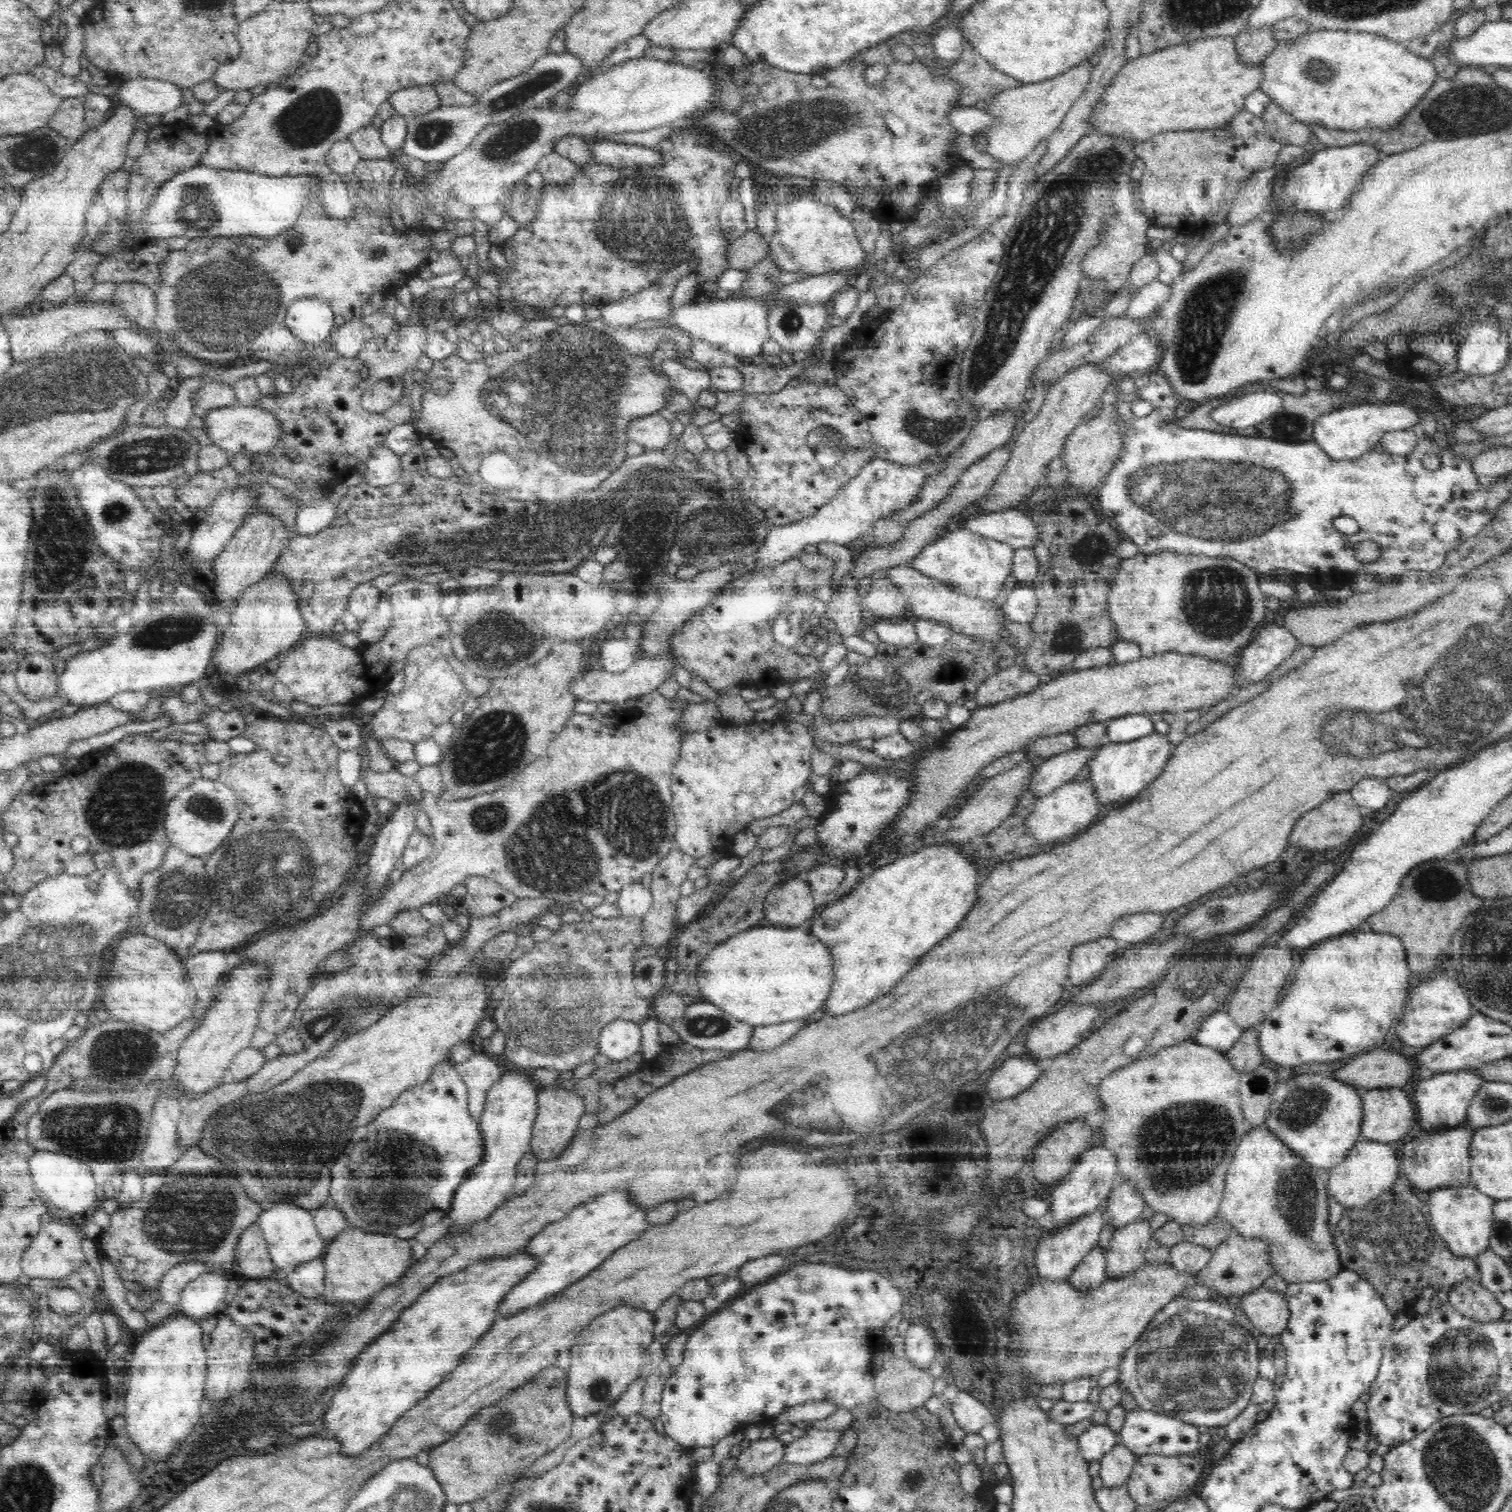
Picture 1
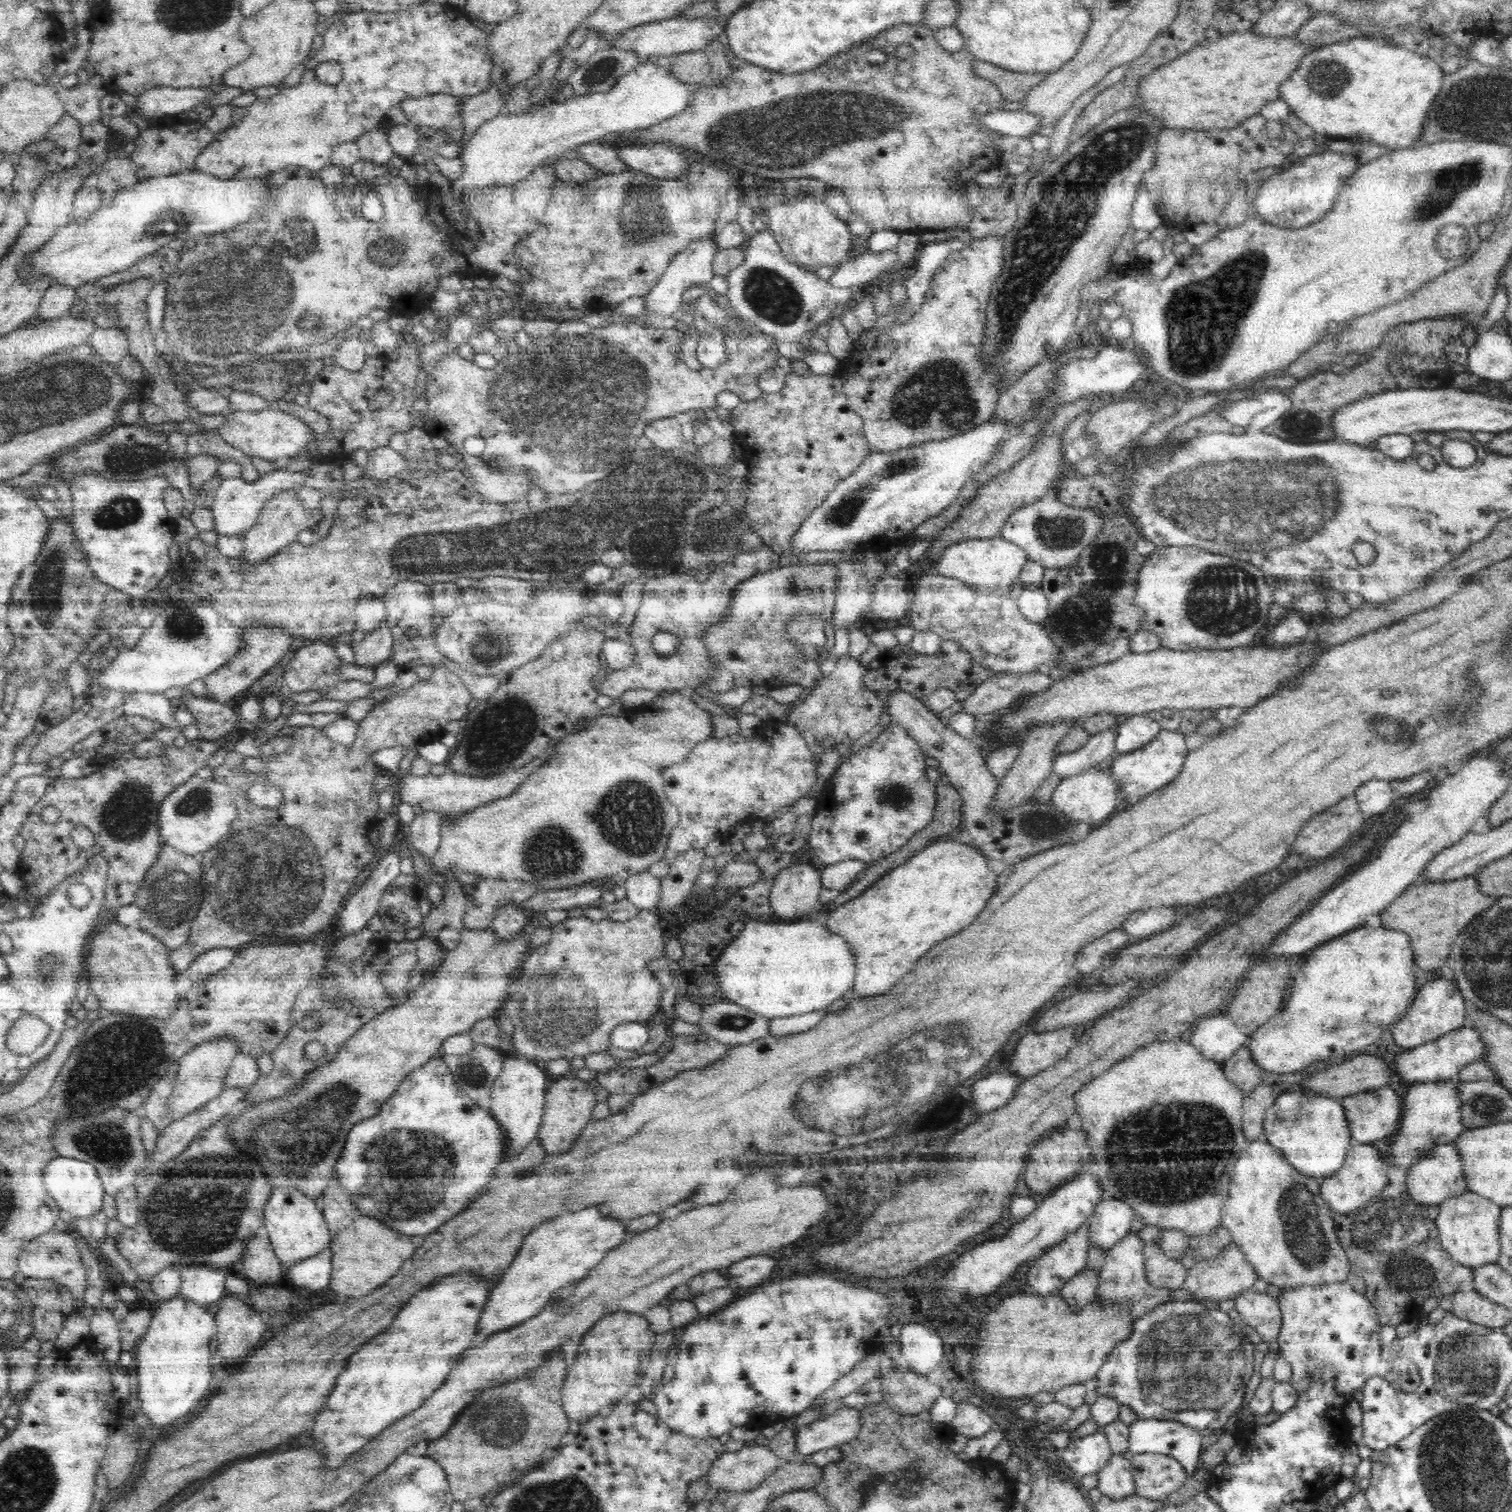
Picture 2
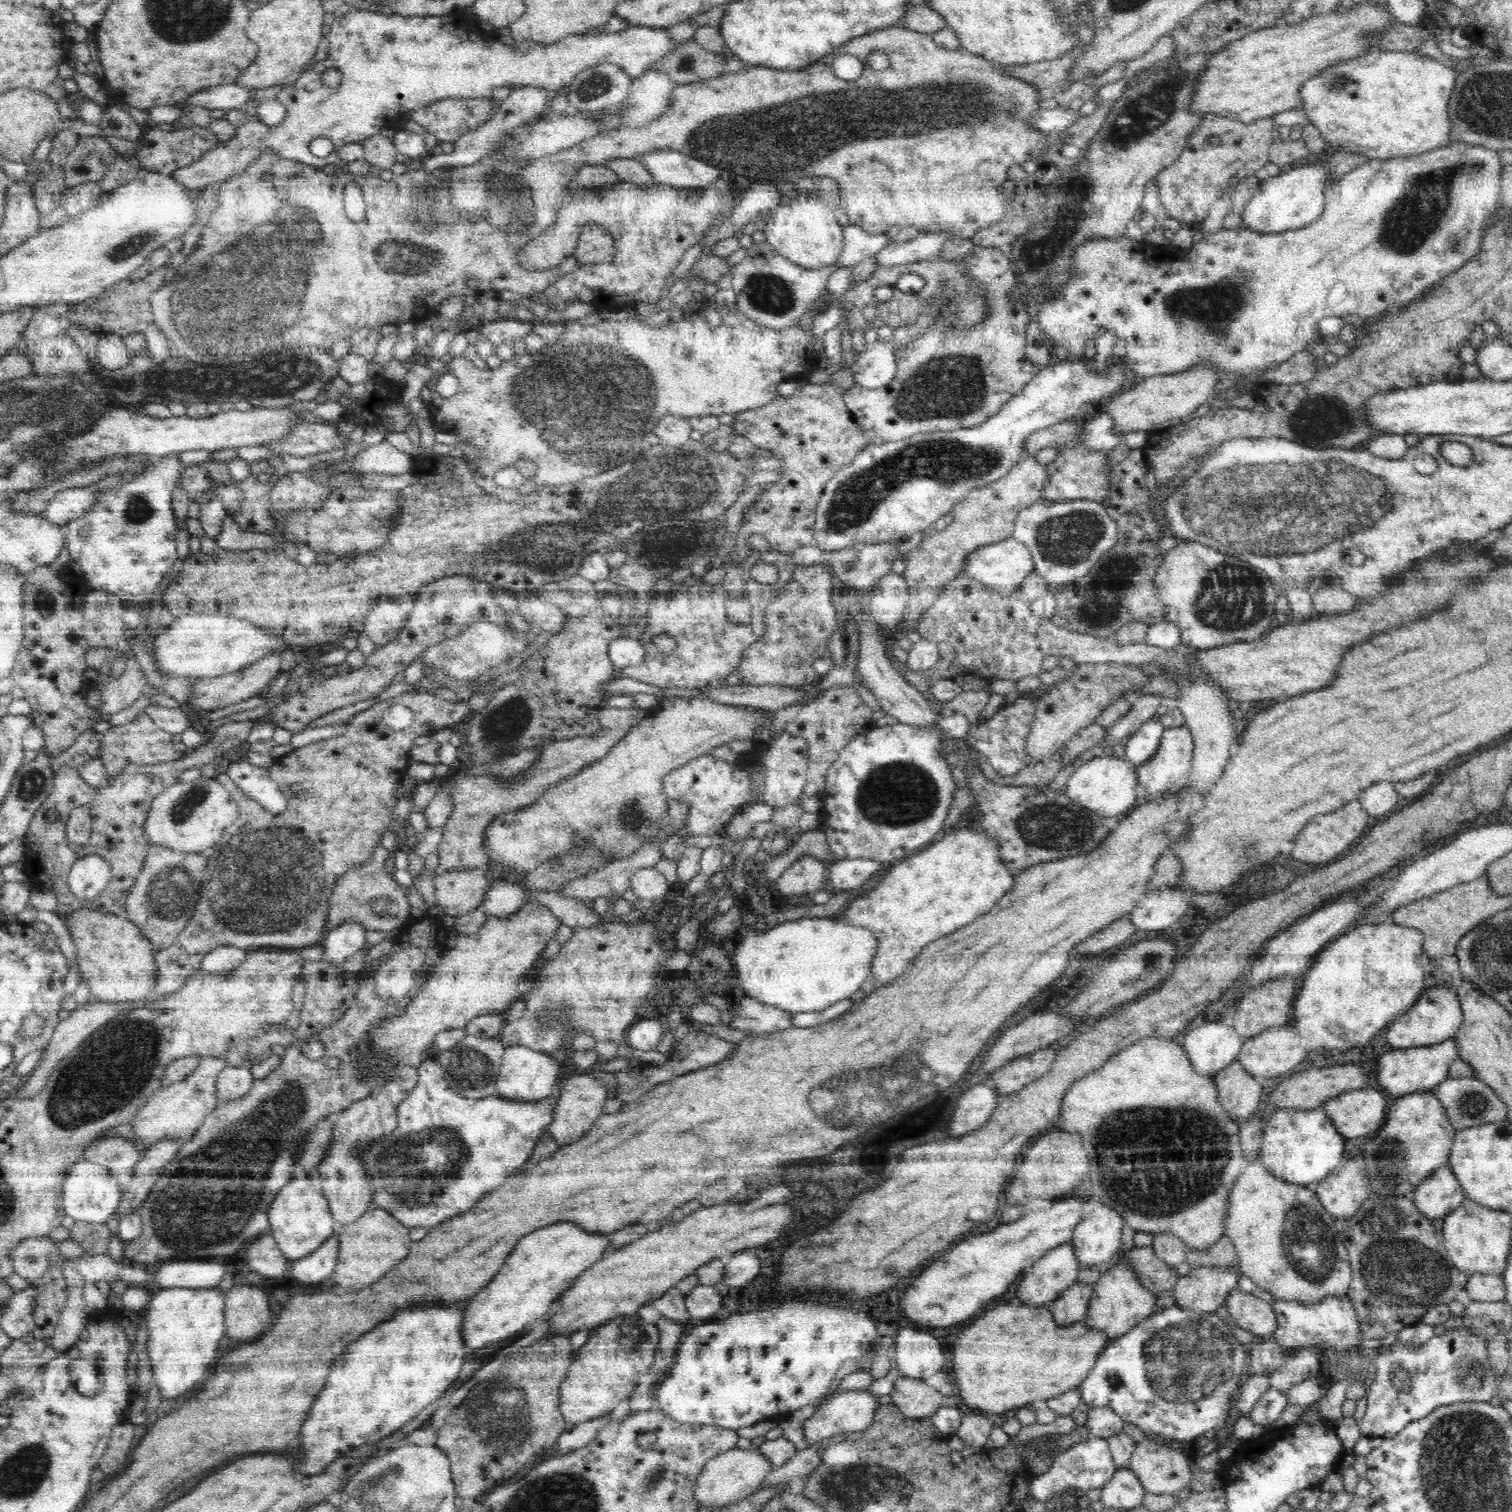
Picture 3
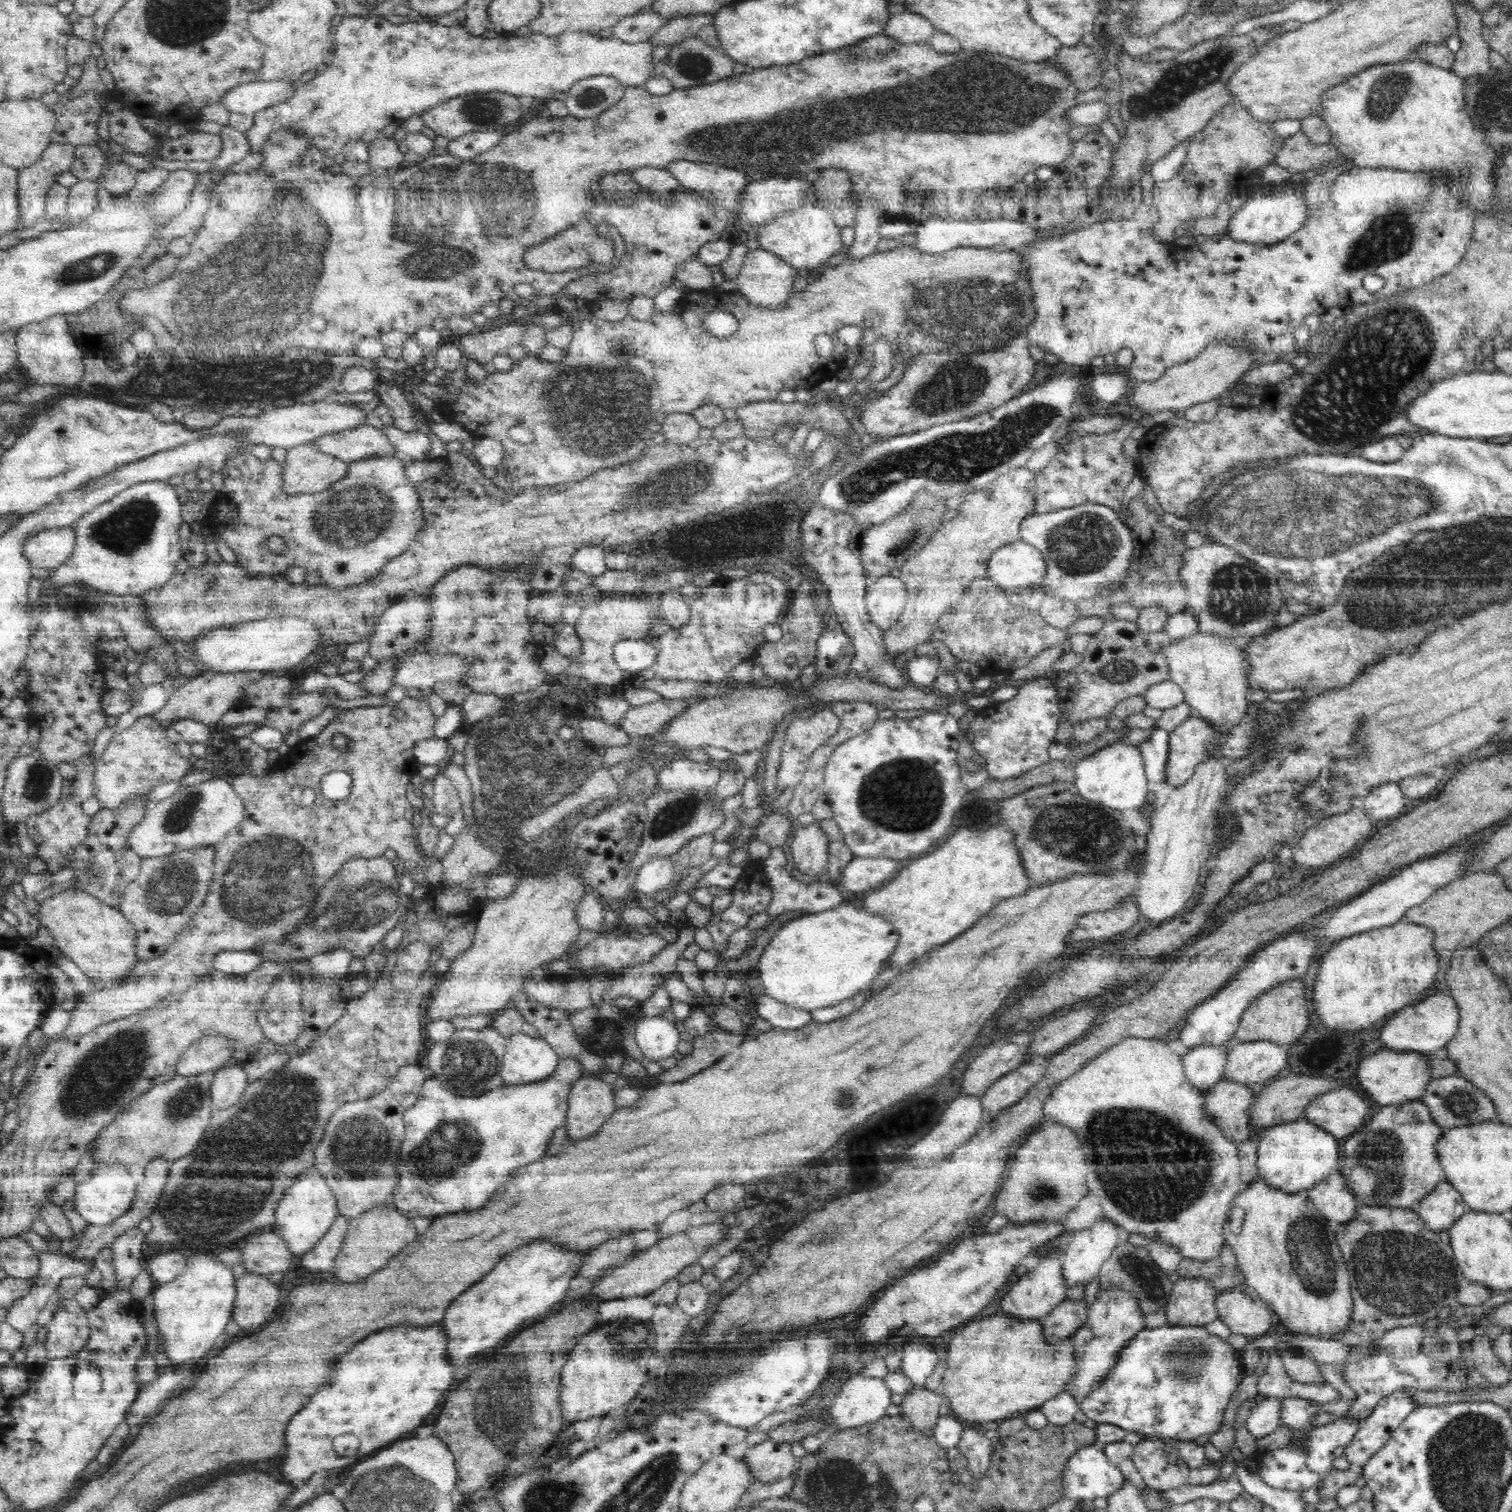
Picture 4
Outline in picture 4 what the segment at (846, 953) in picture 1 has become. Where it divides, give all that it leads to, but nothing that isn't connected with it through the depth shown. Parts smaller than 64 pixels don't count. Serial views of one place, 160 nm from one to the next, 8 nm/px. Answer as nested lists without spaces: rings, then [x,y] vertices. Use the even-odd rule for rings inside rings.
[[[1002,824],[991,825],[986,830],[970,830],[962,827],[954,834],[949,834],[934,850],[926,856],[917,856],[912,860],[906,861],[887,883],[872,890],[864,898],[861,906],[866,912],[878,914],[890,924],[896,926],[896,932],[900,934],[900,942],[888,958],[888,964],[906,970],[908,962],[922,956],[926,950],[940,946],[964,930],[968,930],[980,916],[988,914],[994,904],[998,904],[1004,898],[1020,896],[1030,888],[1027,872],[1024,872],[1023,861],[1020,860],[1019,850],[1015,847],[1014,833]]]

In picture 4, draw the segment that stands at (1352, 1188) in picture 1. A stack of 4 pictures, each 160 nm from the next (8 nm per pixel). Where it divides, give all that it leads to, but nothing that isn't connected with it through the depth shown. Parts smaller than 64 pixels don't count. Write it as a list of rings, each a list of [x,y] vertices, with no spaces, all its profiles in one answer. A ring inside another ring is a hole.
[[[1334,1172],[1308,1190],[1312,1205],[1330,1222],[1347,1222],[1356,1214],[1356,1199],[1346,1186],[1346,1177]]]

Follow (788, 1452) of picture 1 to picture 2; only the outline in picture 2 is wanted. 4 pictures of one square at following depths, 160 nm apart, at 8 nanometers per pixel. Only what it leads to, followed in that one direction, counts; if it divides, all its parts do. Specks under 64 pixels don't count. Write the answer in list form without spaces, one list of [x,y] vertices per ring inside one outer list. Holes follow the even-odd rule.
[[[842,1405],[832,1416],[819,1419],[796,1431],[797,1458],[838,1447],[856,1439],[860,1430],[858,1407]]]

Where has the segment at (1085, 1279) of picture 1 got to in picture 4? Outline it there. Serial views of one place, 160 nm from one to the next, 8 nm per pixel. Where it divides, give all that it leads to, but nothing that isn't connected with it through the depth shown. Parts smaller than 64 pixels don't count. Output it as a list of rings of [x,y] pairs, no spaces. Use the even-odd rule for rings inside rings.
[[[1064,1299],[1052,1309],[1052,1312],[1039,1318],[1044,1329],[1044,1337],[1050,1343],[1061,1338],[1072,1337],[1080,1327],[1084,1326],[1088,1309],[1084,1299],[1077,1301]]]

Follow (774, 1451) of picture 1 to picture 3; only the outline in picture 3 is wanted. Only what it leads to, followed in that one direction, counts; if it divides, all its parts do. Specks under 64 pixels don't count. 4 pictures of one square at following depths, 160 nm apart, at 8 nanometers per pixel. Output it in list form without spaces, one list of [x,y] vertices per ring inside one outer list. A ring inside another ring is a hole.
[[[734,1448],[733,1450],[722,1452],[714,1456],[703,1467],[703,1472],[698,1476],[694,1488],[694,1500],[701,1507],[707,1507],[711,1510],[714,1508],[722,1508],[722,1506],[730,1506],[730,1504],[738,1504],[747,1496],[763,1488],[768,1474],[773,1470],[772,1464],[758,1450],[750,1448],[741,1450]]]

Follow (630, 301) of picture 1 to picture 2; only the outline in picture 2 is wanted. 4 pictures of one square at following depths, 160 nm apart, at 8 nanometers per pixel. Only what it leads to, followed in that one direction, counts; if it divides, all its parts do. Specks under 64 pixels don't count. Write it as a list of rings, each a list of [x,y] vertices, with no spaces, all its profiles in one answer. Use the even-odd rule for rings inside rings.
[[[714,235],[704,236],[700,239],[695,239],[683,251],[676,254],[672,262],[666,267],[660,282],[641,298],[644,311],[647,314],[652,314],[652,316],[661,314],[666,317],[675,317],[679,314],[679,309],[683,303],[682,294],[684,294],[684,291],[690,285],[704,285],[712,280],[714,275],[711,264],[714,258],[713,254],[718,248]]]

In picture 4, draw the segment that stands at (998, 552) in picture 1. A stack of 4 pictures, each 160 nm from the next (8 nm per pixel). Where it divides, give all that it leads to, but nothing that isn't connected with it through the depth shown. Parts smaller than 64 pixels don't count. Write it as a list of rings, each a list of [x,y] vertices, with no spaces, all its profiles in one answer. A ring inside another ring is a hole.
[[[1020,540],[998,548],[988,559],[985,573],[1002,588],[1020,588],[1042,582],[1046,571],[1040,551]]]

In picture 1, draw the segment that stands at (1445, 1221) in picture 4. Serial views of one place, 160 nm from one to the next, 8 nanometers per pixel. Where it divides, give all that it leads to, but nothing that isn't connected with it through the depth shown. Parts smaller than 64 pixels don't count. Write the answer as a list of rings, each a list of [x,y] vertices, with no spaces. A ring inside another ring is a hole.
[[[1465,1120],[1448,1129],[1432,1132],[1422,1130],[1412,1139],[1412,1142],[1404,1144],[1404,1150],[1399,1153],[1401,1174],[1409,1180],[1411,1186],[1427,1193],[1440,1187],[1472,1184],[1470,1142],[1475,1130]]]

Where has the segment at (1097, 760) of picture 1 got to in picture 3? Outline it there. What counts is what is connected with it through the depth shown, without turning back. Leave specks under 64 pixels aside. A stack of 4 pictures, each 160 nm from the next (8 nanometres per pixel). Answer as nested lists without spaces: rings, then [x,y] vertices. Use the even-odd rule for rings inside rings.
[[[1184,725],[1166,728],[1163,732],[1161,743],[1150,760],[1135,766],[1138,784],[1147,789],[1147,794],[1152,792],[1165,792],[1176,784],[1182,782],[1191,770],[1193,760],[1193,736],[1190,729]]]

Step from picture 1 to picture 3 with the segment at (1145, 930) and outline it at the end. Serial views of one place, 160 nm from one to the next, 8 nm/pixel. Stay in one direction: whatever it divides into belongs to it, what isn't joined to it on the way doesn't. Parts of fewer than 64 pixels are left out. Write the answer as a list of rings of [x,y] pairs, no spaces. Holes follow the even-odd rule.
[[[1152,890],[1130,914],[1130,922],[1138,930],[1164,930],[1178,922],[1188,908],[1182,890]]]

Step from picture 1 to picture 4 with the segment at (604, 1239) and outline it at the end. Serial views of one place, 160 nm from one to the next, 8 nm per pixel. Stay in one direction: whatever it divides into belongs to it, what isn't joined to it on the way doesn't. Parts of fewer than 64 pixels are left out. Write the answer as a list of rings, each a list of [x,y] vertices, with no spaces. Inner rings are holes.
[[[534,1240],[512,1250],[488,1276],[484,1276],[484,1280],[458,1296],[458,1300],[448,1308],[444,1326],[452,1364],[462,1366],[464,1360],[472,1360],[472,1356],[480,1356],[480,1352],[500,1344],[500,1340],[520,1324],[525,1326],[545,1317],[546,1310],[551,1310],[564,1298],[570,1288],[570,1280],[580,1270],[584,1258],[584,1252],[564,1250],[560,1244],[554,1246],[548,1240]]]

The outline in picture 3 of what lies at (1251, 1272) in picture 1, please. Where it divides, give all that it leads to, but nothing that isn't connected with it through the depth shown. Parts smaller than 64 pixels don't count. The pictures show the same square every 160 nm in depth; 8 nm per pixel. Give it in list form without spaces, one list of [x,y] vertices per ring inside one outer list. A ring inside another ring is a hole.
[[[1191,1268],[1173,1288],[1174,1305],[1214,1313],[1238,1286],[1238,1271],[1226,1268]]]

